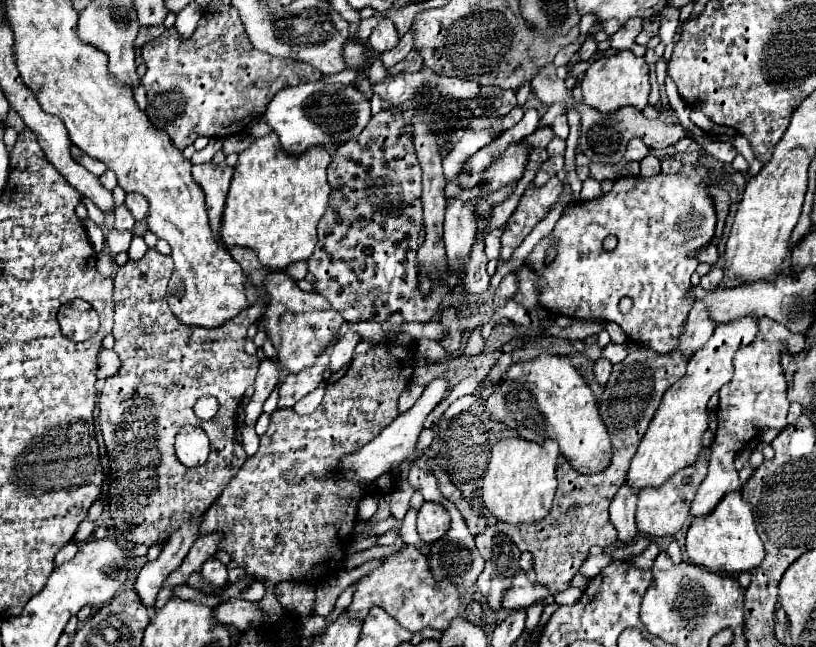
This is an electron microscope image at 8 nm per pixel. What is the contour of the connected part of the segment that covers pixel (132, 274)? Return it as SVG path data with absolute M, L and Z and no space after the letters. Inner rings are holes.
M149 249L149 251L145 253L143 259L139 259L139 261L131 261L131 259L129 259L123 267L117 269L117 273L115 273L115 291L113 291L113 303L115 303L115 325L113 325L115 347L113 347L113 351L121 357L121 369L119 369L113 377L109 377L109 379L105 381L105 387L103 387L101 395L99 395L99 429L101 429L101 433L103 433L103 441L105 441L105 447L107 447L109 469L111 469L111 483L109 483L109 493L111 493L111 495L109 495L109 503L107 503L107 515L109 515L111 523L115 525L115 531L113 531L113 533L115 533L115 539L125 539L125 541L133 541L133 543L145 543L145 545L149 545L149 547L155 545L157 539L159 539L163 533L169 537L169 535L171 535L175 529L179 529L183 523L187 523L187 521L197 521L197 519L203 515L203 511L221 495L221 491L229 485L229 481L235 477L237 469L239 469L239 467L245 463L245 459L247 459L243 447L241 447L239 443L235 443L235 427L237 427L237 425L235 425L235 413L237 413L237 409L239 409L239 405L241 405L241 399L243 399L245 389L247 389L249 385L253 385L253 381L255 381L255 377L257 377L259 359L257 359L255 355L247 355L245 349L243 349L243 343L245 343L249 325L255 323L257 317L261 317L263 311L265 311L265 301L257 301L257 305L251 305L249 309L245 309L243 313L239 313L235 319L227 321L225 325L221 325L221 327L217 327L217 329L201 329L201 327L181 325L181 321L177 321L177 317L173 315L173 311L171 311L169 305L167 305L167 283L169 283L169 277L171 277L171 269L173 269L171 257L169 257L169 255L161 255L161 253L155 251L155 249ZM203 395L213 395L213 397L217 397L217 401L219 401L219 413L217 413L213 419L209 419L209 421L201 421L201 419L197 419L195 413L193 413L195 401L197 401L199 397L203 397ZM187 423L199 425L199 427L207 433L207 437L211 439L211 453L209 453L207 463L201 465L201 467L193 467L193 469L183 467L183 465L177 461L177 457L175 457L175 447L173 447L173 443L175 443L175 433L177 433L181 427L185 427Z

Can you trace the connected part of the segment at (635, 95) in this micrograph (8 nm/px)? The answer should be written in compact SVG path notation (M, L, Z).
M623 49L617 55L603 57L603 59L591 63L591 67L587 69L585 79L581 83L581 89L583 89L583 103L587 103L589 107L595 107L601 113L615 113L617 109L621 109L625 105L631 105L631 107L643 111L647 105L649 91L651 91L649 67L643 57L635 57L629 49Z

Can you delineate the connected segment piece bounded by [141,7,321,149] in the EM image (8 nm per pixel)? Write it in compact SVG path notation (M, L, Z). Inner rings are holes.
M231 7L223 13L203 13L191 37L181 37L175 27L143 45L147 73L141 79L147 89L147 117L157 129L165 129L177 149L189 147L197 137L231 137L265 113L275 93L297 83L319 81L321 71L303 61L285 61L253 49L239 13Z

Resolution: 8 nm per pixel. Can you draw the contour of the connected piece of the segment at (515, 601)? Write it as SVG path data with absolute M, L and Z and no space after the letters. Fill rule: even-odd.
M519 571L513 577L513 583L515 583L515 587L511 587L503 599L503 607L509 611L527 609L527 607L535 605L537 601L545 601L549 595L553 595L553 593L549 593L549 589L545 589L541 585L531 585L531 581L525 577L525 571Z

